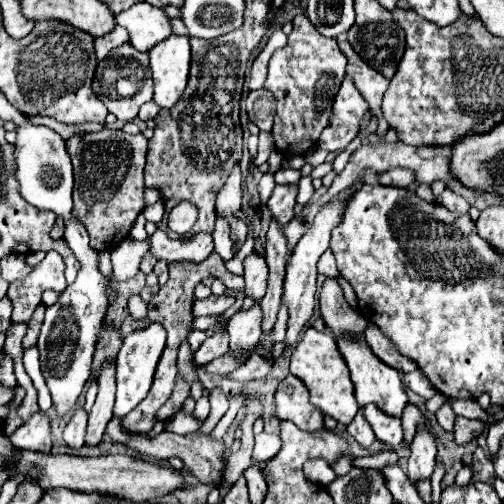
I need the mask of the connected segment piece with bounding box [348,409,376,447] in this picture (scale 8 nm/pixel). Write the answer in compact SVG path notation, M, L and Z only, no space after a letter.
M362 409L358 413L358 417L348 425L348 433L362 445L362 447L370 447L374 443L374 433L372 433L372 427L364 421L364 415L362 415Z

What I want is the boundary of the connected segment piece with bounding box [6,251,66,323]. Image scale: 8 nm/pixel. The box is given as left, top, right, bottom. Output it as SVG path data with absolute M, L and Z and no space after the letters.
M56 251L46 253L42 263L38 263L28 277L10 283L6 295L12 301L12 321L14 323L30 321L34 309L42 303L42 293L46 289L54 291L66 289L64 261Z

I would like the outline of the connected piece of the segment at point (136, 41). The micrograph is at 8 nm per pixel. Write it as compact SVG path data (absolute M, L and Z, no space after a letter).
M148 3L132 5L132 9L116 15L116 23L128 29L130 43L144 53L172 35L170 17L166 11Z

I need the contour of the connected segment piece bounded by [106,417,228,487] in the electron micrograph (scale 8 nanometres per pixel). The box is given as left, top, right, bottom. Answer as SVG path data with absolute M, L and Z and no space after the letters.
M116 417L108 423L108 429L106 433L120 441L120 443L126 443L128 447L140 451L140 453L146 453L146 455L152 455L156 459L168 459L168 457L180 457L184 461L184 467L188 471L192 471L200 483L204 485L212 485L212 487L220 487L222 485L222 471L226 469L226 445L222 439L214 439L210 435L204 435L204 433L192 433L192 435L176 435L176 433L170 433L170 431L162 431L158 437L150 439L150 437L128 437L128 433L120 431L120 421L116 421Z

